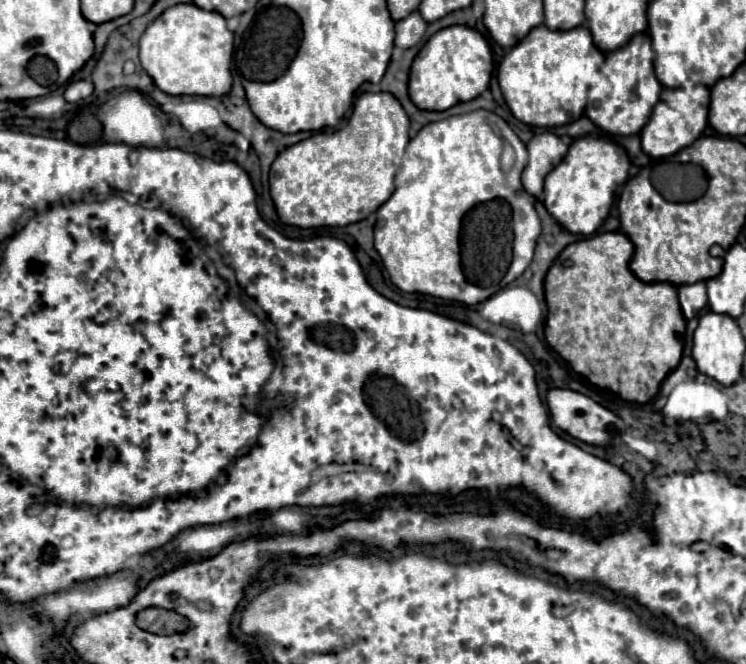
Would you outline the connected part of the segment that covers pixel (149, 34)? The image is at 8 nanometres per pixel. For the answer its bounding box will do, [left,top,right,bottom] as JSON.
[140,3,234,97]

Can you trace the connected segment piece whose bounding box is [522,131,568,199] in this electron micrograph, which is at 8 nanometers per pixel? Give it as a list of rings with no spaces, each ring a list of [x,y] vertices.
[[[538,133],[530,139],[528,143],[528,165],[522,173],[522,185],[524,189],[534,195],[536,199],[542,199],[542,187],[544,187],[544,177],[562,161],[566,155],[568,145],[554,133]]]

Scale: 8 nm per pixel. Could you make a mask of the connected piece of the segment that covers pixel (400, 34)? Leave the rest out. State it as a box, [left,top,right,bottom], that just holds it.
[394,11,426,49]

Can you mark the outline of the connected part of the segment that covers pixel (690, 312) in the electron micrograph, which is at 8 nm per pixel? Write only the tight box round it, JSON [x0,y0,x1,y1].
[678,281,708,319]

